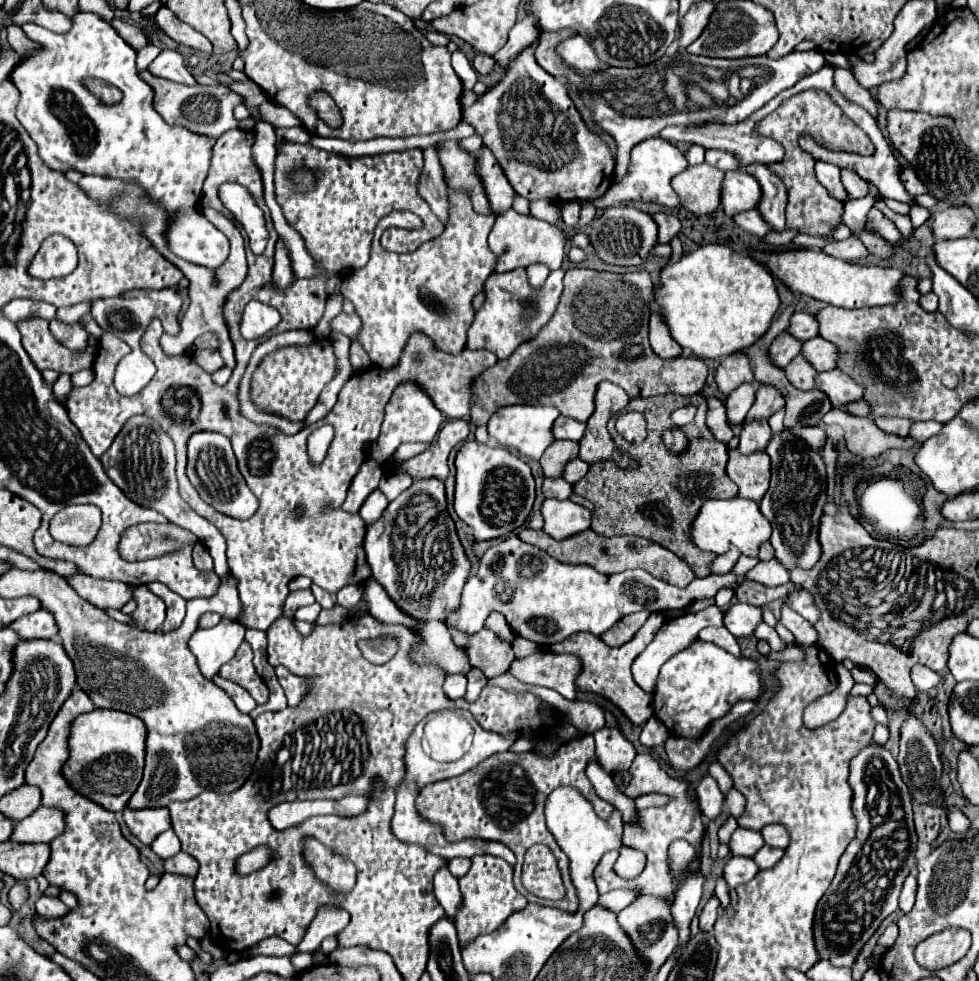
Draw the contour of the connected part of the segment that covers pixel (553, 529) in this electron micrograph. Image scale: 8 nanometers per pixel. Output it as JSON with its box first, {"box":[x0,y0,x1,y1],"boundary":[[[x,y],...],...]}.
{"box":[542,500,592,540],"boundary":[[[546,500],[542,504],[544,532],[554,540],[564,540],[590,528],[592,512],[572,500]]]}

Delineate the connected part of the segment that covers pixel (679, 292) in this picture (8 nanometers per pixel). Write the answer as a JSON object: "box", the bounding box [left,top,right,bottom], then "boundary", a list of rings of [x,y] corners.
{"box":[656,244,780,358],"boundary":[[[708,244],[682,256],[678,264],[666,266],[662,270],[660,280],[662,288],[656,296],[656,310],[660,310],[668,320],[672,338],[684,348],[684,352],[696,358],[724,358],[756,344],[770,328],[770,322],[780,306],[772,274],[754,258],[720,244]]]}

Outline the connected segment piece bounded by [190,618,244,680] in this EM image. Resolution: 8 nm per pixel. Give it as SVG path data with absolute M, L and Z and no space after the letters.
M220 620L218 626L203 629L190 640L190 650L198 658L198 666L206 678L212 680L220 666L234 658L244 642L244 628L234 620Z

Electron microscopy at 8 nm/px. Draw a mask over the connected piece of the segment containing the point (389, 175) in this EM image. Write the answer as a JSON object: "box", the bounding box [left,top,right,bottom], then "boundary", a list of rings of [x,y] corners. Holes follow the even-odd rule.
{"box":[276,144,444,274],"boundary":[[[288,144],[288,148],[284,148],[284,152],[280,152],[276,160],[276,194],[288,224],[302,234],[316,262],[328,272],[346,274],[348,270],[358,270],[366,266],[370,258],[370,244],[375,227],[380,219],[390,212],[410,210],[424,222],[420,230],[404,230],[404,228],[386,230],[382,234],[382,246],[386,246],[386,250],[390,252],[398,254],[414,252],[424,242],[444,232],[444,224],[440,222],[440,218],[430,212],[428,204],[424,204],[422,198],[416,196],[418,194],[416,184],[422,166],[424,160],[420,150],[388,152],[348,160],[314,146]],[[302,168],[316,174],[314,188],[306,192],[302,192],[290,178],[292,172]]]}

